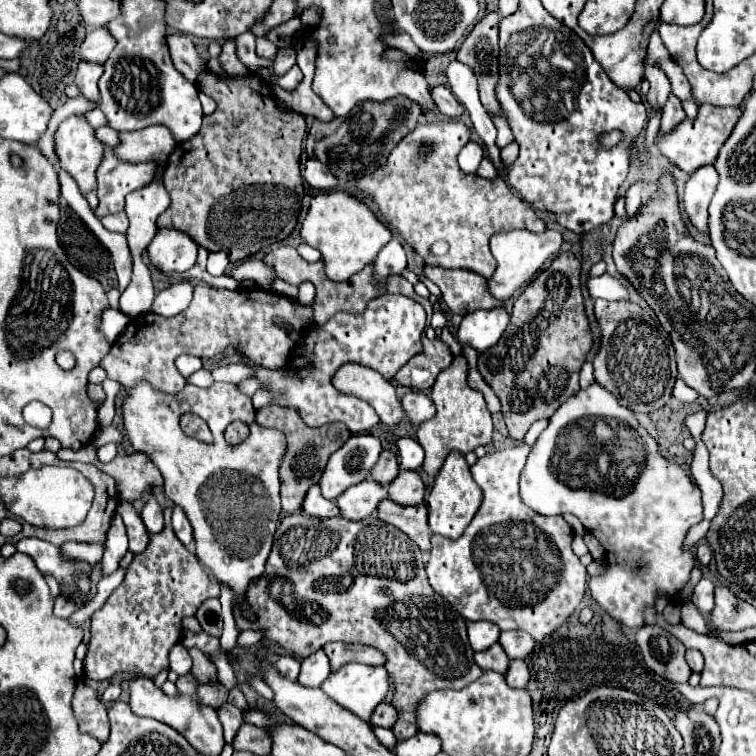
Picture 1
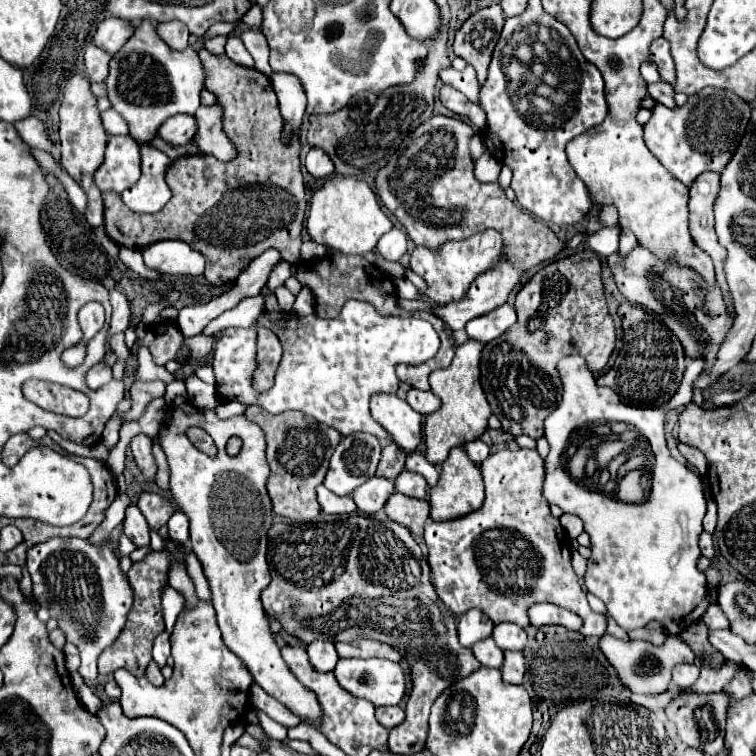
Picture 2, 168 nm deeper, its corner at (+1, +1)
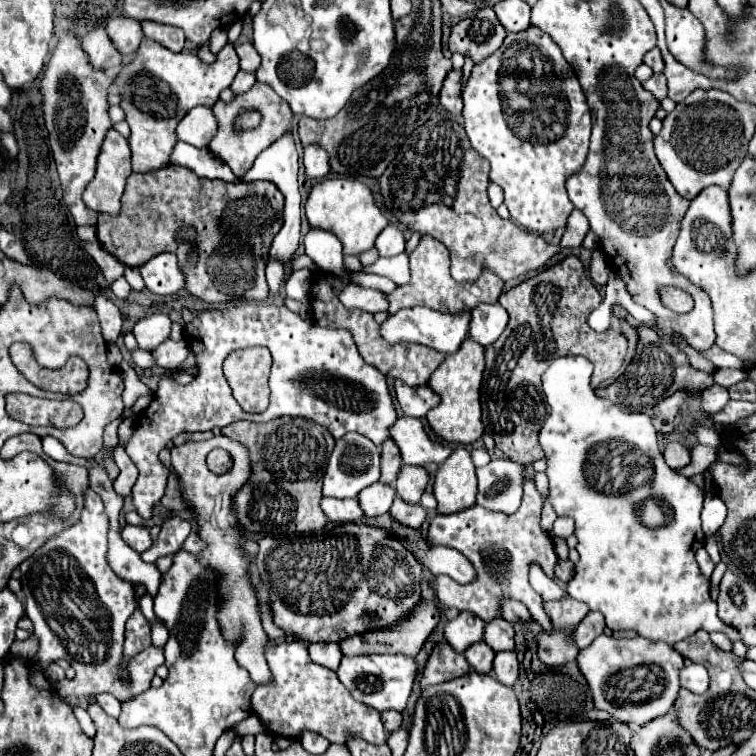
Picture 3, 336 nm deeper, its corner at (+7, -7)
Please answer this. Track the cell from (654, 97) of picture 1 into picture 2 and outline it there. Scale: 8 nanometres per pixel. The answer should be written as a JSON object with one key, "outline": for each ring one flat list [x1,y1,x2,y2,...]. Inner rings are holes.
{"outline":[[708,87,700,101,688,101,678,109,668,109,660,103,654,105,650,121,644,125,646,147,662,161,662,165,684,185,690,185,704,171,722,171,736,151,752,107,738,95]]}

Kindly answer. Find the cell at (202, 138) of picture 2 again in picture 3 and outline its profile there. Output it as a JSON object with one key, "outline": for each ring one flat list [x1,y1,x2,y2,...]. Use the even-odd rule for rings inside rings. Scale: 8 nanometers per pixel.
{"outline":[[256,83,248,93,242,93,242,95,236,95,230,103,224,103,224,101,216,101,214,107,212,107,216,119,218,119,218,133,216,137,210,141,210,151,220,157,234,173,246,173,250,169,250,165,254,163,254,159,264,151,268,149,274,141,278,141,280,137,292,133,292,111,290,107,286,105,286,101,282,101,282,97,278,97,278,93,266,85,266,83],[246,111,256,111,260,113,262,121,258,125,258,129,252,129,252,131,236,131,236,119,238,115,246,113]]}

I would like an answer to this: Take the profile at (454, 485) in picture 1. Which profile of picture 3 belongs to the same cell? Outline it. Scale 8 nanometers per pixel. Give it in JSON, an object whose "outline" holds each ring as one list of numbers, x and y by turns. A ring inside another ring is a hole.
{"outline":[[464,447,454,453,438,467,434,479,434,497,438,501,438,513,458,513,468,509,476,501,476,467,470,451]]}

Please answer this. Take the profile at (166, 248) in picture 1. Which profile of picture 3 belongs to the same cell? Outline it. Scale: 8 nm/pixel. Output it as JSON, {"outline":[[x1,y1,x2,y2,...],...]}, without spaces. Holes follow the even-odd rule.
{"outline":[[160,253,140,267,146,287,156,295,172,295,184,287,184,275,172,253]]}

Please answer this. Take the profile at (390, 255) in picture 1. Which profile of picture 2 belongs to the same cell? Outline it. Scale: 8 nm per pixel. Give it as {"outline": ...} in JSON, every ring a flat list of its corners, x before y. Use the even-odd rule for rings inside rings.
{"outline":[[402,229,384,233,376,245,376,251,388,261,398,261,406,253,406,233]]}

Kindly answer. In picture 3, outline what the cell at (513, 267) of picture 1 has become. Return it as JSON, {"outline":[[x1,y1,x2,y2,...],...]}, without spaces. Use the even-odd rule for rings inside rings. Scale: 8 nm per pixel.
{"outline":[[412,307,412,309,402,309,394,315,388,315,388,319,380,325,380,333,382,333,382,339,386,339,392,345,416,343,416,345,424,345,440,353,454,353,468,335,468,323,470,323,470,311,448,315,448,313,428,309,428,307]]}

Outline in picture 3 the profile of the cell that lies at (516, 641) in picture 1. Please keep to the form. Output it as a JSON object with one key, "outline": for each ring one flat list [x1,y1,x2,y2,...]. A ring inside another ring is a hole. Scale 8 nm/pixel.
{"outline":[[500,615,494,621,488,621,484,627,484,641,494,651,512,651,514,649,514,629]]}

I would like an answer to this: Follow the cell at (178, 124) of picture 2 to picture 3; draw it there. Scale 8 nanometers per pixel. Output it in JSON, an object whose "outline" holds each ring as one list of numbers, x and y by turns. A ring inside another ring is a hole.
{"outline":[[194,107,178,125,178,139,194,147,208,147,214,133,218,131,218,121,210,107]]}

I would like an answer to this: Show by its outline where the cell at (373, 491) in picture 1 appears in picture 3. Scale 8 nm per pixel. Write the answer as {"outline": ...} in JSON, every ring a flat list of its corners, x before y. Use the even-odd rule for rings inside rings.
{"outline":[[374,483,370,487,366,487,360,495,360,507,364,509,366,517,378,517,390,511,392,499,394,499,396,489,392,485,384,485,384,483]]}

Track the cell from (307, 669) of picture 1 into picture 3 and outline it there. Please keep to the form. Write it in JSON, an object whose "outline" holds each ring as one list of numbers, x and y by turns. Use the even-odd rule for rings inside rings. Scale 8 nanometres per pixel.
{"outline":[[310,643,310,657,312,661,316,661,318,665,324,665,332,671,338,669,340,659,342,659,342,651,338,643]]}

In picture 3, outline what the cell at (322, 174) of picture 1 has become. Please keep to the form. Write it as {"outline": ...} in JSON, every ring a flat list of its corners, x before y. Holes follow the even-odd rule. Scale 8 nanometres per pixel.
{"outline":[[308,145,304,147,304,169,306,175,312,179,322,179,328,175,330,171,330,163,328,163,328,153,320,147,320,145]]}

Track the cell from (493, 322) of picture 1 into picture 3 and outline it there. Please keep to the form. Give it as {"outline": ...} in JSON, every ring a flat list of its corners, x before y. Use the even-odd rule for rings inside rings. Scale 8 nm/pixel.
{"outline":[[480,303,478,307,472,309,468,335,476,343,486,347,502,335,506,325,508,325,508,313,506,313,506,309,502,309,500,303,494,303,494,305]]}

